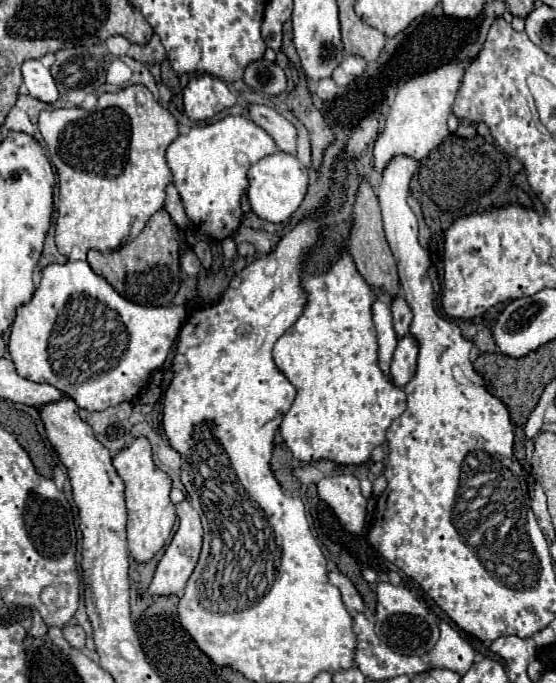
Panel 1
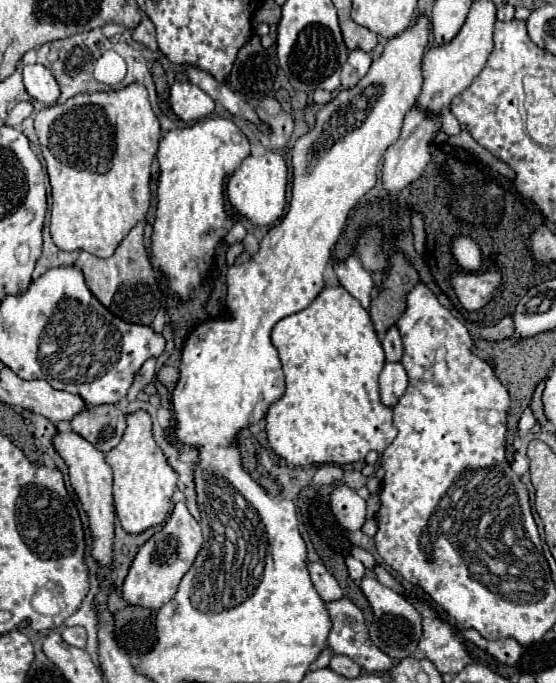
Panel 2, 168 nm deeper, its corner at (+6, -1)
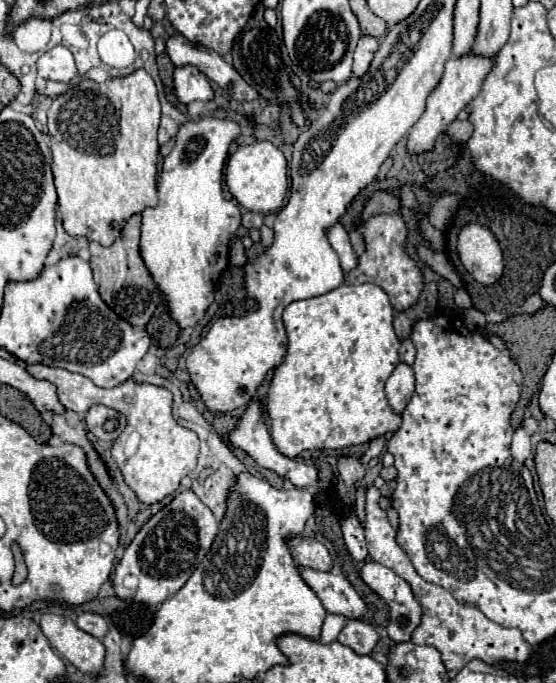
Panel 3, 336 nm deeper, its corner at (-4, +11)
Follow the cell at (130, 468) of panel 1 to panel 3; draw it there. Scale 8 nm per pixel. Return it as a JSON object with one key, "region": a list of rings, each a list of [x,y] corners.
{"region":[[[32,364],[28,372],[34,378],[54,382],[58,386],[60,402],[78,414],[84,414],[94,404],[104,404],[118,410],[128,418],[128,424],[112,444],[112,458],[124,474],[126,484],[136,492],[144,504],[154,504],[174,494],[180,480],[196,468],[196,458],[200,450],[200,440],[196,432],[180,426],[172,416],[172,392],[154,384],[138,384],[132,378],[116,388],[100,388],[90,378],[82,374],[68,372],[64,368],[54,368],[46,364]]]}

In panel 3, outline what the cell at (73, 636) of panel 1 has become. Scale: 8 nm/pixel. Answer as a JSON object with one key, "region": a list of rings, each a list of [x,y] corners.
{"region":[[[84,612],[84,614],[78,616],[76,624],[78,624],[84,632],[88,632],[88,634],[92,634],[92,636],[96,636],[96,638],[104,638],[106,632],[108,632],[108,622],[106,622],[100,614]]]}

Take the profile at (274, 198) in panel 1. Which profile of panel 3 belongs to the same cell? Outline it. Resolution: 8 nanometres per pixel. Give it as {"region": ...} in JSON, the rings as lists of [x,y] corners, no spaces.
{"region":[[[254,142],[250,146],[240,146],[234,154],[230,154],[226,162],[226,186],[234,200],[246,210],[274,212],[282,208],[288,192],[284,154],[270,142]]]}

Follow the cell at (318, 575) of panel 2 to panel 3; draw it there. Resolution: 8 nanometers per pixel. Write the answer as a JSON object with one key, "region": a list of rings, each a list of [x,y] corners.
{"region":[[[292,538],[288,540],[288,546],[292,548],[292,556],[296,556],[296,564],[308,566],[314,570],[332,570],[332,560],[324,544],[320,544],[314,538]]]}

